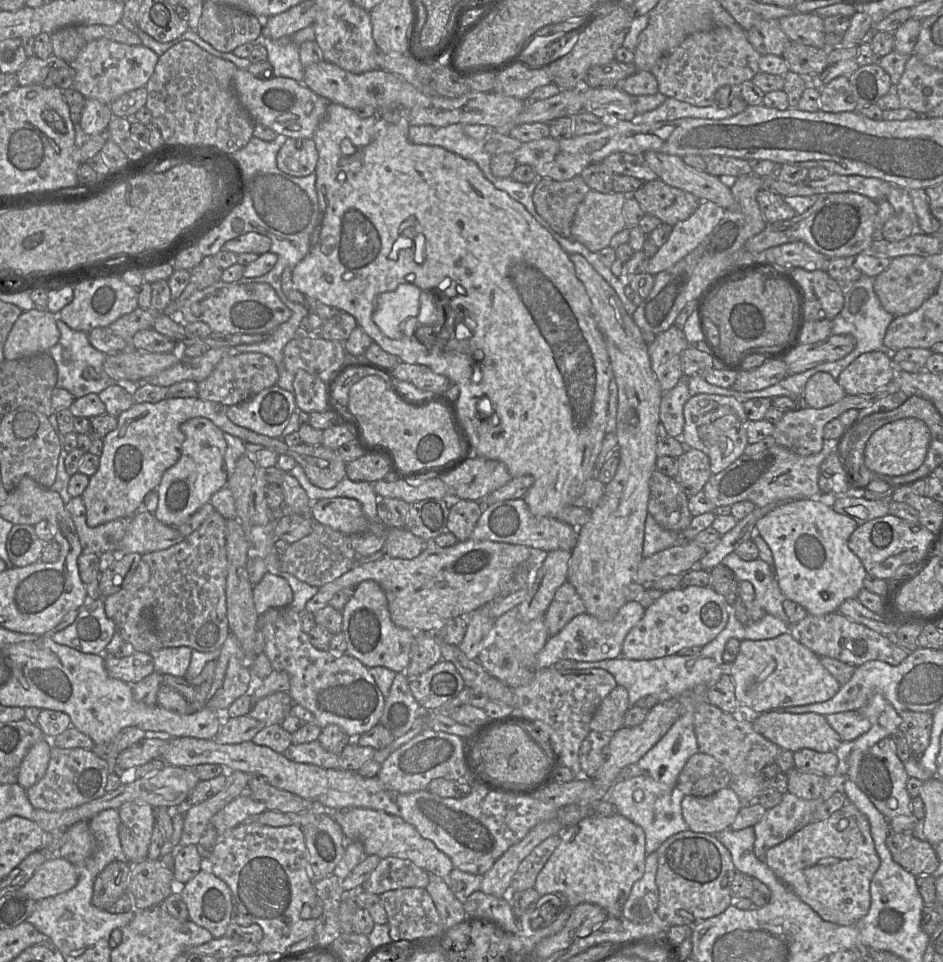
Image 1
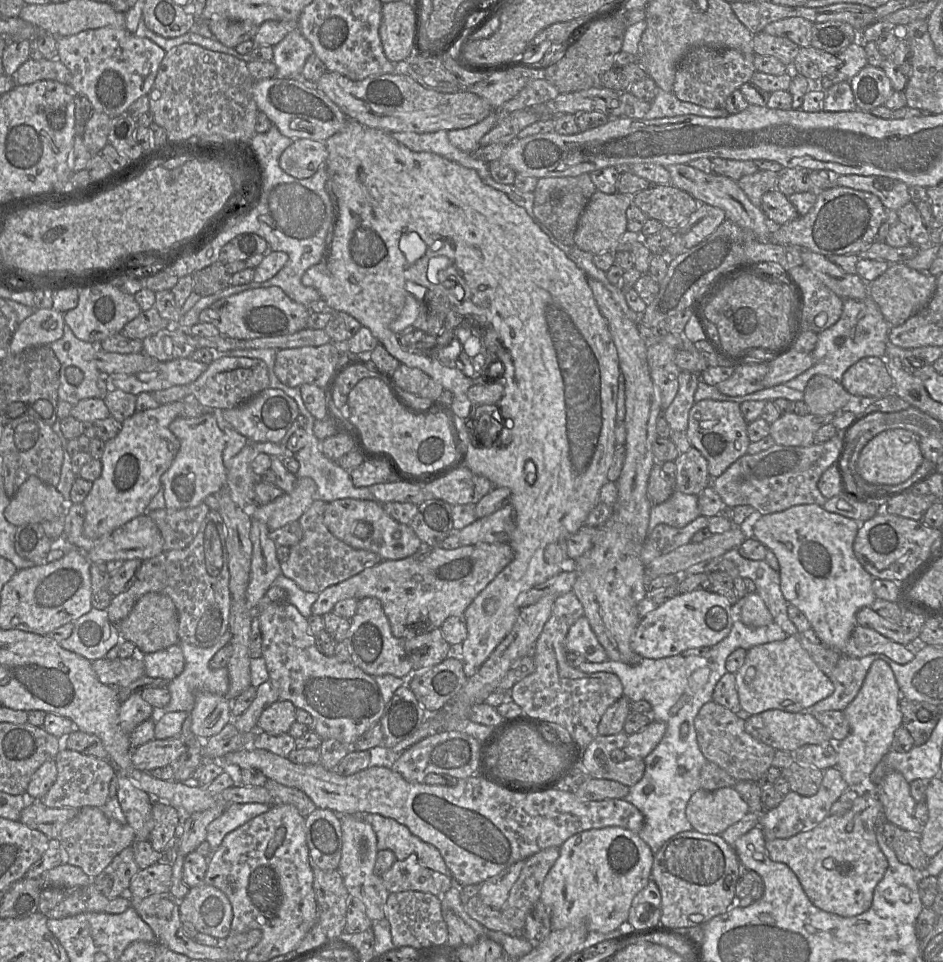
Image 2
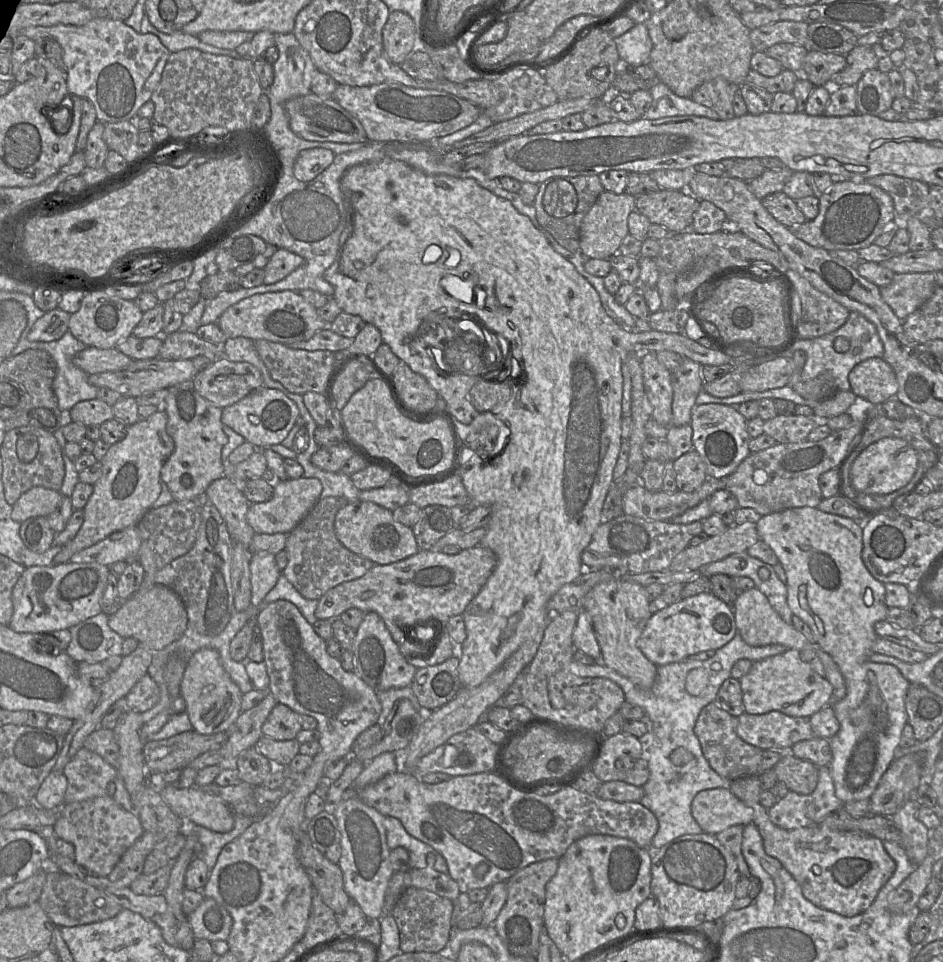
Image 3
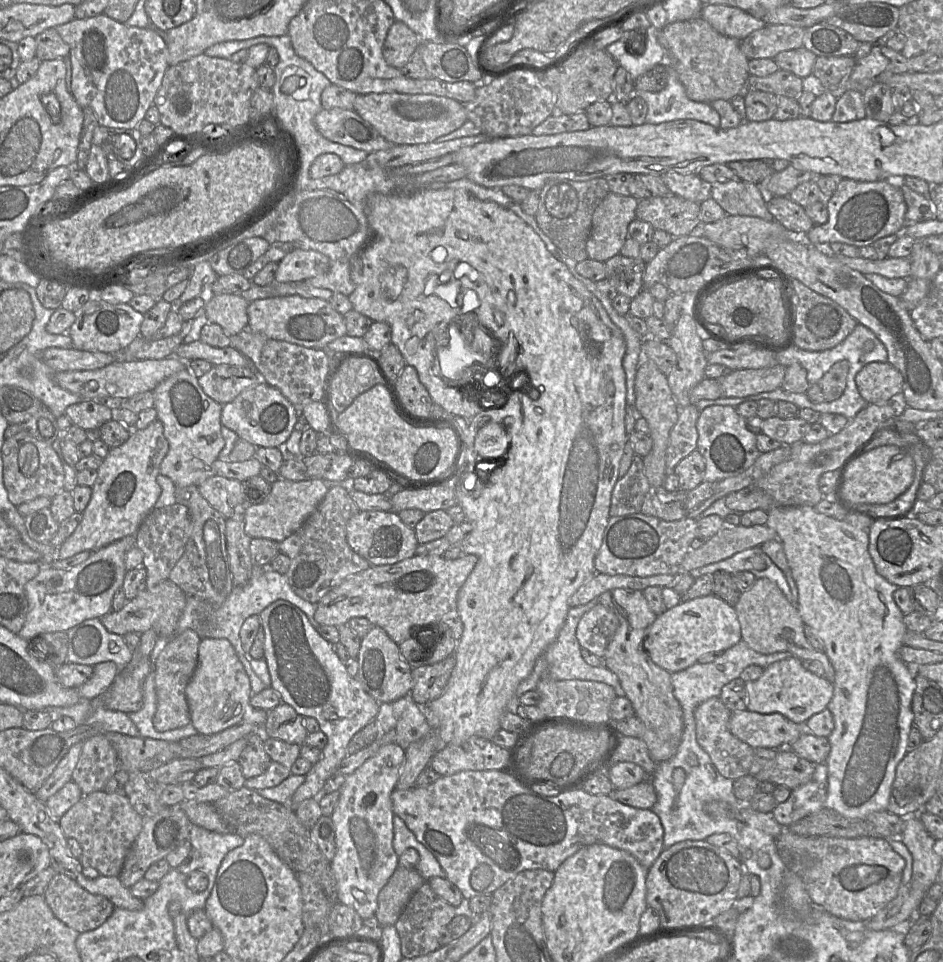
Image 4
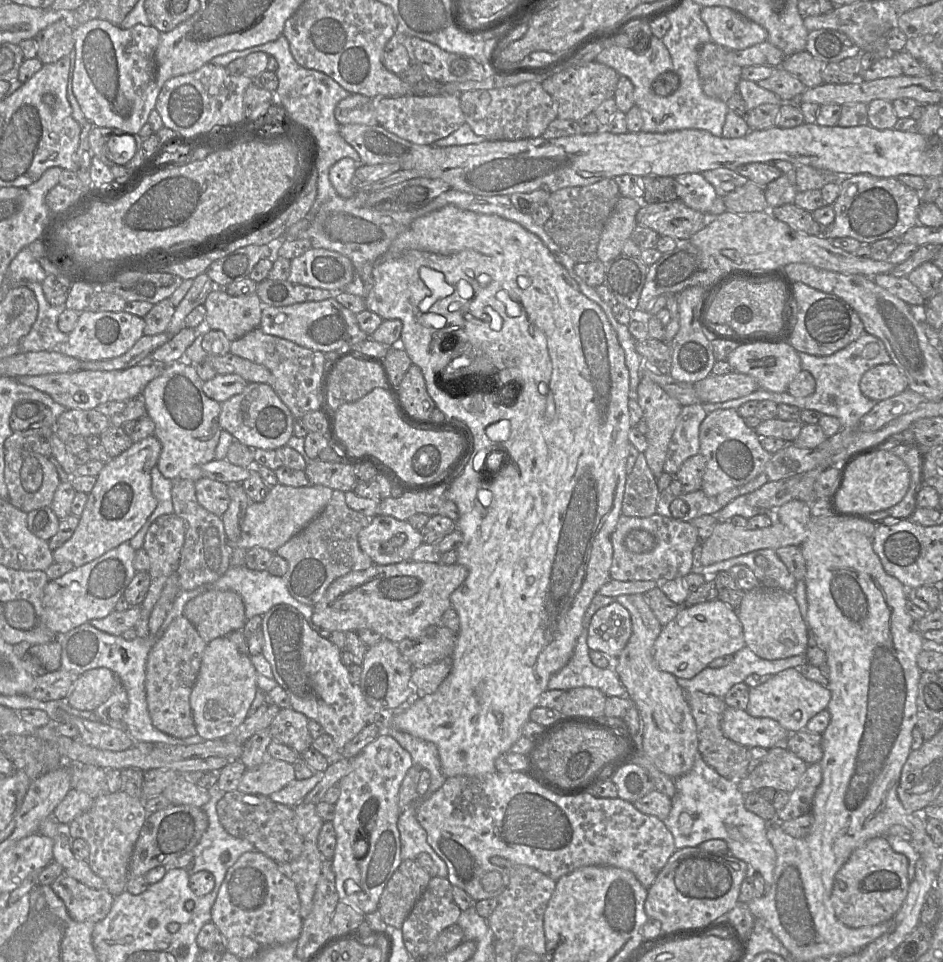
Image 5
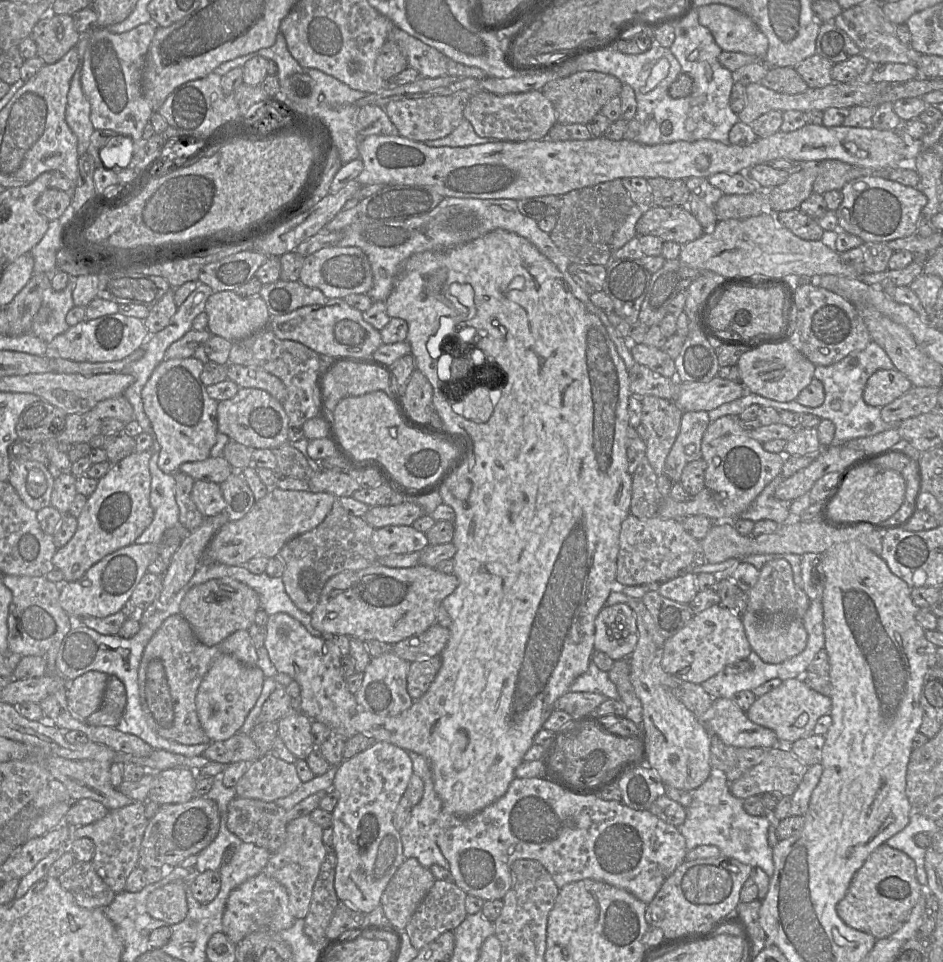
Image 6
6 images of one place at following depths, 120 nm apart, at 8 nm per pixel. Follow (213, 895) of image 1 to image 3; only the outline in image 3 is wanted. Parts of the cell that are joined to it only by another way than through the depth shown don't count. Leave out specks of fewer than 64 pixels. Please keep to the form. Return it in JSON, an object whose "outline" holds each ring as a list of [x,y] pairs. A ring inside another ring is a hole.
{"outline":[[[205,897],[198,908],[187,915],[187,918],[194,937],[210,942],[227,941],[233,926],[230,913],[209,897]]]}

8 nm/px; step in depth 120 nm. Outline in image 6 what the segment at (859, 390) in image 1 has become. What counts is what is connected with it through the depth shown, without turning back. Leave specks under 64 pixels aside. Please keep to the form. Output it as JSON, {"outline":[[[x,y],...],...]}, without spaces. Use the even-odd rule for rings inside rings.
{"outline":[[[897,369],[877,370],[866,382],[863,399],[870,406],[882,408],[912,387],[911,381]]]}

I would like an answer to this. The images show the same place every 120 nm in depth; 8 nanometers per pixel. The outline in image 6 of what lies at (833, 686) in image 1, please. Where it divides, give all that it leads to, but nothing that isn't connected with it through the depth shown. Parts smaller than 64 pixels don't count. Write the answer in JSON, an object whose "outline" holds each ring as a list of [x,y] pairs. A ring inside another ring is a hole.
{"outline":[[[791,678],[782,681],[779,686],[766,694],[757,697],[746,715],[753,723],[774,731],[779,744],[789,747],[796,740],[814,733],[813,729],[817,720],[825,714],[830,714],[830,709],[830,697],[824,696],[808,687],[802,678]],[[803,713],[808,715],[808,721],[804,726],[798,727],[796,721]]]}

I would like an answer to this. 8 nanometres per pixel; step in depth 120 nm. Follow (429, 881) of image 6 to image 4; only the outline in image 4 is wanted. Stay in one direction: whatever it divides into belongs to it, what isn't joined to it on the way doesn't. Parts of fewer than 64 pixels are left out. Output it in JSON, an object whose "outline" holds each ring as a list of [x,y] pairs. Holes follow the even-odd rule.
{"outline":[[[398,866],[378,894],[375,916],[384,926],[394,925],[413,894],[425,883],[415,867]]]}

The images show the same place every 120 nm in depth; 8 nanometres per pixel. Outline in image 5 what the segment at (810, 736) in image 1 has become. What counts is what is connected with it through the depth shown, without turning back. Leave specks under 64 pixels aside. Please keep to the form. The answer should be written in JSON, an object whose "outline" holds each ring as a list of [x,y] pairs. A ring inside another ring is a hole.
{"outline":[[[727,707],[721,718],[721,730],[730,740],[747,747],[771,749],[785,745],[790,733],[776,720],[753,717],[746,710]]]}

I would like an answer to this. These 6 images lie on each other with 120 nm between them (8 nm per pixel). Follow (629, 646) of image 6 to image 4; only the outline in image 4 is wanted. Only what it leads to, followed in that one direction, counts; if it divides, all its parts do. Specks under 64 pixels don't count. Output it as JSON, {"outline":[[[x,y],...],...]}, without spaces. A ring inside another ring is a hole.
{"outline":[[[597,603],[579,620],[576,637],[581,646],[598,657],[604,657],[607,645],[619,625],[616,614]]]}

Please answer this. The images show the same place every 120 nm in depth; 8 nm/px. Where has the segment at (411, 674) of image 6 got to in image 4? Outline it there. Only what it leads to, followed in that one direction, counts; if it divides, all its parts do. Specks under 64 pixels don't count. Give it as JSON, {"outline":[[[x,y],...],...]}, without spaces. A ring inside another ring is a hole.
{"outline":[[[450,655],[435,664],[413,668],[413,700],[419,706],[425,706],[439,698],[447,688],[455,664],[455,656]]]}

